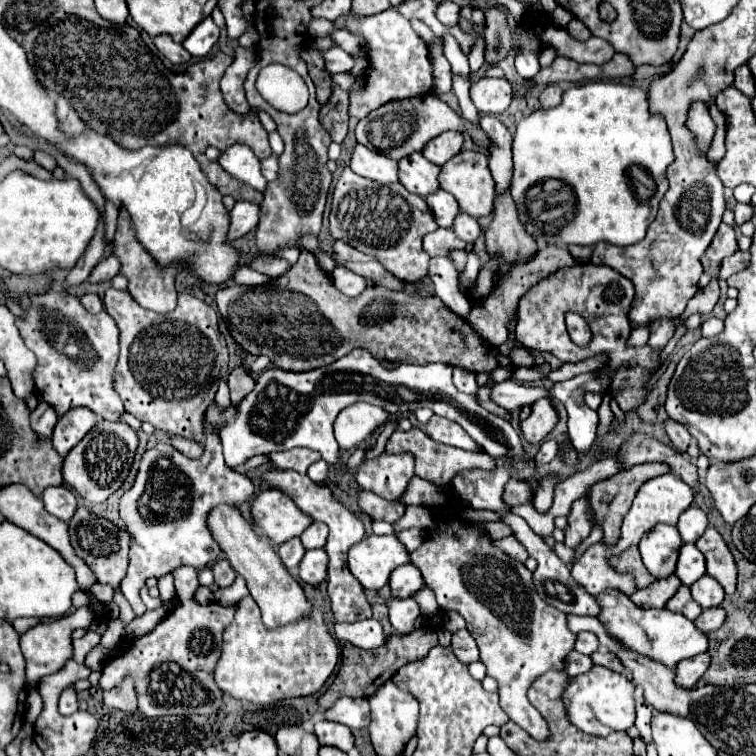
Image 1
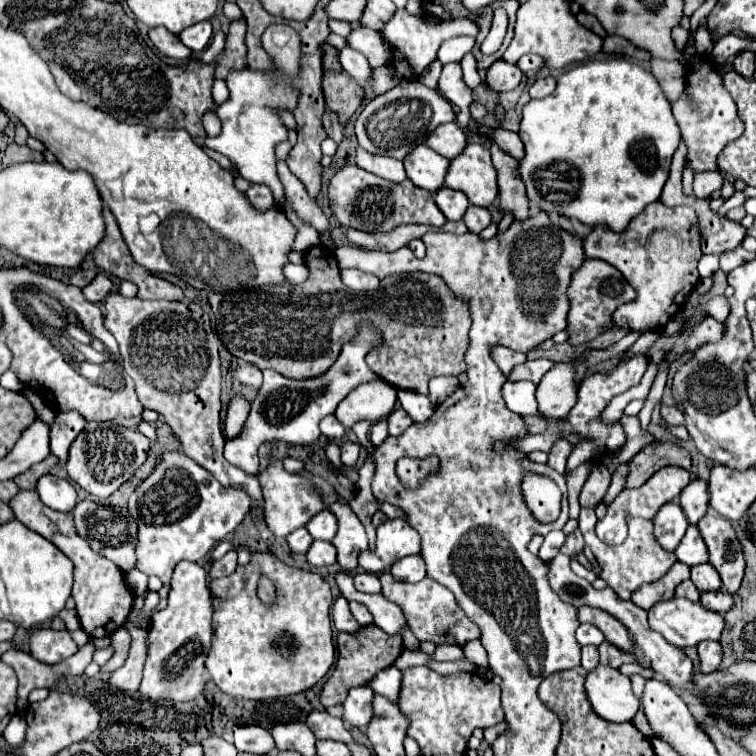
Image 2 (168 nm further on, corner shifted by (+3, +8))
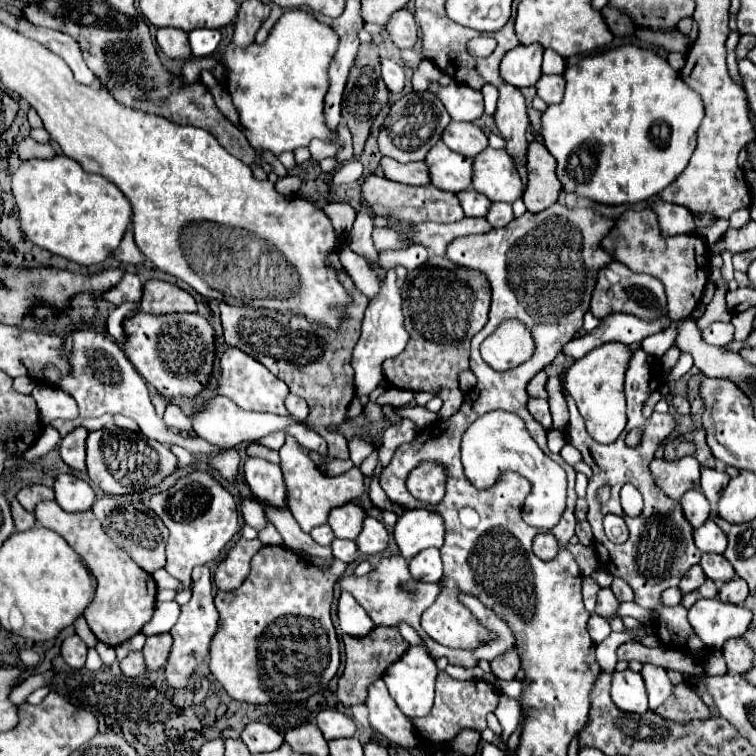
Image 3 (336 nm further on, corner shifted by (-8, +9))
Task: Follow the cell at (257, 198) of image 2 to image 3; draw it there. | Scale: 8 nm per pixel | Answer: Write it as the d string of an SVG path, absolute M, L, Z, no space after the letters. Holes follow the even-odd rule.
M285 176L285 178L277 180L275 190L279 194L283 194L283 196L291 196L291 194L295 194L299 190L299 186L301 186L301 180L297 176Z

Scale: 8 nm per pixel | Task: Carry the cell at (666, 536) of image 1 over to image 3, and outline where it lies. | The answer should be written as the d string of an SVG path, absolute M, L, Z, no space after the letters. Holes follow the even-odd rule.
M699 490L687 492L681 498L681 506L683 506L683 514L685 514L685 518L693 530L699 528L709 518L709 512L711 512L711 506L707 504L705 496Z

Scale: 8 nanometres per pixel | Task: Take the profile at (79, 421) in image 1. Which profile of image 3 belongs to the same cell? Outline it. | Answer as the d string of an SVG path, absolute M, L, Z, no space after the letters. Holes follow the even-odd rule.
M79 426L71 430L67 436L63 436L59 442L61 458L79 472L85 470L85 440L87 440L87 428Z

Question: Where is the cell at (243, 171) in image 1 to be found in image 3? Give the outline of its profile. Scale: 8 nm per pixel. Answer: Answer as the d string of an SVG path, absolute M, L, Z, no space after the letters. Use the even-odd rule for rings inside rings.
M291 10L285 12L277 24L273 26L265 44L251 44L247 48L235 48L233 44L227 46L223 60L227 64L227 90L233 98L233 104L241 116L243 134L249 140L251 148L261 158L261 168L269 174L271 166L263 160L265 152L273 152L279 156L285 150L297 150L299 146L307 146L311 138L319 138L325 142L333 142L337 136L335 132L327 132L323 124L323 96L327 92L327 64L331 62L337 48L335 32L317 22L305 10Z

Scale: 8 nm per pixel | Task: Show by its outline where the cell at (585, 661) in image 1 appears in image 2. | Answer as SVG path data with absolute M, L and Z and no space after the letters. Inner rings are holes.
M596 645L582 647L582 667L586 671L592 671L596 669L596 663L598 663L598 647Z

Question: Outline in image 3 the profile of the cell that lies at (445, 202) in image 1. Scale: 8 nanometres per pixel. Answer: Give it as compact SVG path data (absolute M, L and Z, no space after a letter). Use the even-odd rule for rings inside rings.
M467 188L467 190L461 190L457 194L459 202L461 202L461 208L465 212L465 216L471 216L471 218L479 218L479 216L485 216L491 202L487 200L487 196L479 194L477 190L473 188Z

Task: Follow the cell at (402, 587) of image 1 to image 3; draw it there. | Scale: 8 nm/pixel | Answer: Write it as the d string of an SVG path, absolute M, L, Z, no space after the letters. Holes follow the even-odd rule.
M429 548L419 552L415 558L409 560L409 572L419 582L439 582L443 576L439 550Z

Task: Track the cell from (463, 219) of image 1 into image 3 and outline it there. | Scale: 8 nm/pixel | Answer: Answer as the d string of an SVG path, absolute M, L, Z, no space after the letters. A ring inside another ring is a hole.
M491 204L485 218L491 224L491 228L505 228L513 220L511 204Z

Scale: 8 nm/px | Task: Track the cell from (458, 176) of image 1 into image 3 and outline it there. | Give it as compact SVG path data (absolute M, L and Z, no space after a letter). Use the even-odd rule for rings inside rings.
M487 146L473 158L473 188L491 202L513 204L523 194L523 184L505 150Z

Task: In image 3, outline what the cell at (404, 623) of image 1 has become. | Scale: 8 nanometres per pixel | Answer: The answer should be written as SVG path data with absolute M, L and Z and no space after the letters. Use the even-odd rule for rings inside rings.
M439 672L437 674L437 686L435 686L435 704L433 710L423 718L411 718L409 722L415 726L419 736L423 740L453 740L461 730L485 730L487 722L485 716L489 712L495 712L499 704L497 688L491 682L479 680L479 682L459 682L453 680L449 674Z

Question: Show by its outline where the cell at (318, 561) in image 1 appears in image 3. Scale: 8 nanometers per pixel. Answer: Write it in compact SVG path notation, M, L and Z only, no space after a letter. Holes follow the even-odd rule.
M333 540L331 542L331 550L333 550L333 558L337 560L343 560L345 564L353 562L355 560L355 554L357 554L357 546L353 540Z

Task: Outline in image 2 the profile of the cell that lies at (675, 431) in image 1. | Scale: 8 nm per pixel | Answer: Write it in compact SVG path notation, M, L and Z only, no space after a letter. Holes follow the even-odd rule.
M662 405L662 417L668 421L668 425L682 425L684 423L684 415L678 407L668 407L668 405Z

